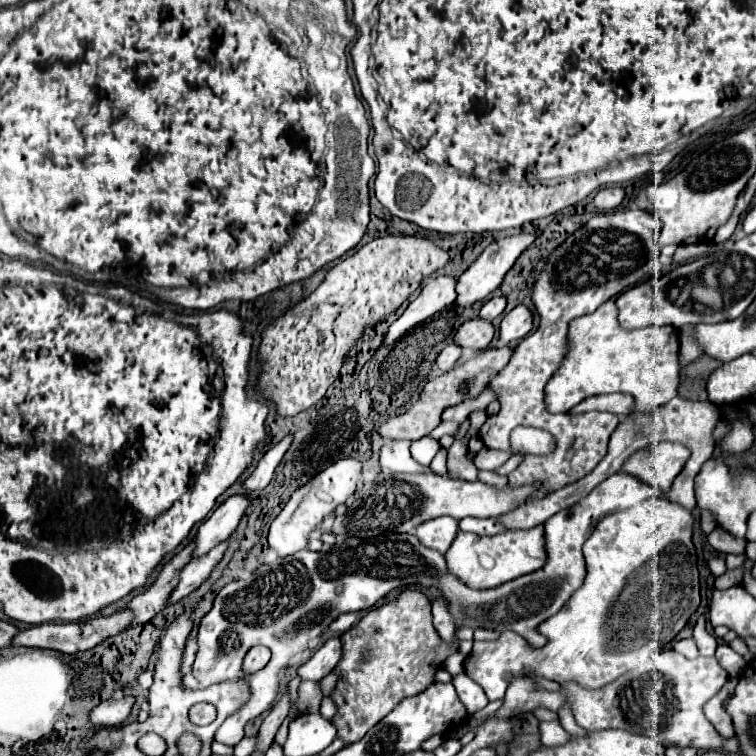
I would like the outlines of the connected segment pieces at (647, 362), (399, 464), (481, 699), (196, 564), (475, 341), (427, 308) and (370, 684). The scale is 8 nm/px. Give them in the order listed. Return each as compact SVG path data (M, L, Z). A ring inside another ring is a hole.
M614 300L604 302L594 314L574 318L568 328L568 352L546 384L546 406L550 412L568 412L572 406L594 394L628 392L640 398L640 380L652 380L652 368L658 368L658 398L646 398L646 406L636 402L634 410L650 412L676 396L680 382L678 330L674 326L646 326L622 330Z
M390 440L380 448L380 466L382 472L391 476L400 473L432 473L430 467L423 467L412 458L408 440Z
M464 672L456 674L452 678L452 684L458 692L458 698L464 702L464 708L468 710L468 714L474 714L476 710L480 710L488 704L488 698L486 698L484 690L468 674L464 674Z
M222 542L222 544L218 544L216 548L212 548L210 554L206 554L206 556L202 556L202 558L196 558L196 560L192 560L192 562L188 562L188 564L184 566L184 570L182 570L182 574L180 574L180 580L178 580L178 584L176 584L176 590L174 590L174 592L170 594L170 598L168 598L168 606L170 606L170 604L176 604L178 600L182 600L182 598L188 596L190 592L194 592L194 590L210 576L210 572L214 570L214 566L220 562L226 546L228 546L228 544Z
M476 318L476 320L468 320L464 322L456 336L454 336L454 342L460 346L460 348L474 348L474 350L484 350L488 348L490 340L494 336L494 326L482 318Z
M430 276L430 278L426 278L426 284L420 290L418 298L414 302L410 302L406 312L388 328L388 334L384 336L384 344L396 342L410 328L414 328L416 324L424 322L432 314L450 306L456 298L456 282L458 280L454 276Z
M406 590L396 600L370 610L356 626L344 632L340 640L344 654L334 668L340 678L332 692L332 700L338 708L332 722L344 744L358 742L404 698L424 692L434 682L438 664L452 652L432 626L428 598L416 590Z

